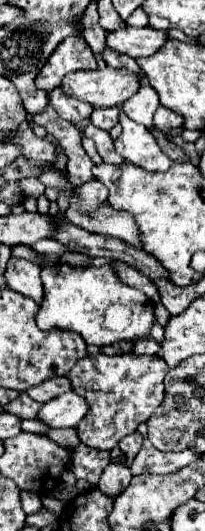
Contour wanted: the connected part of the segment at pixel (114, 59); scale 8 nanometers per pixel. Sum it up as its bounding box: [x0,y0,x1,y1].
[101,48,139,70]

